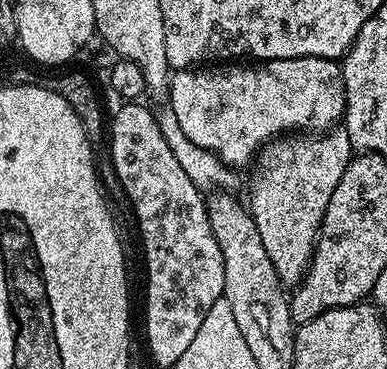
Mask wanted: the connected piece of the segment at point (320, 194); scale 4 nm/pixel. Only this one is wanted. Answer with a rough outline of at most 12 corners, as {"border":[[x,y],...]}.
{"border":[[343,127],[256,150],[247,208],[282,286],[354,156]]}

